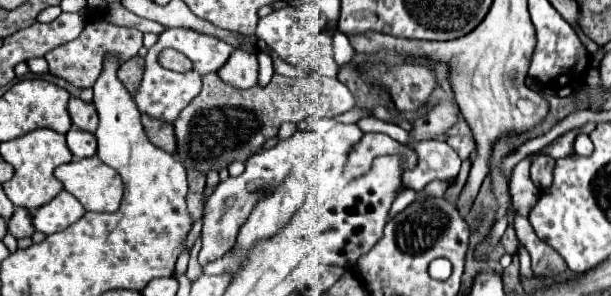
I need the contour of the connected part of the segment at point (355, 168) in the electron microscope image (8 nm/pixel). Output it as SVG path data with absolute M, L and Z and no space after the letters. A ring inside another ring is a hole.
M364 133L362 139L348 151L344 177L348 181L352 181L354 177L362 177L362 173L370 171L372 161L382 155L398 155L402 161L402 171L410 171L418 165L418 155L414 149L398 143L386 133Z

